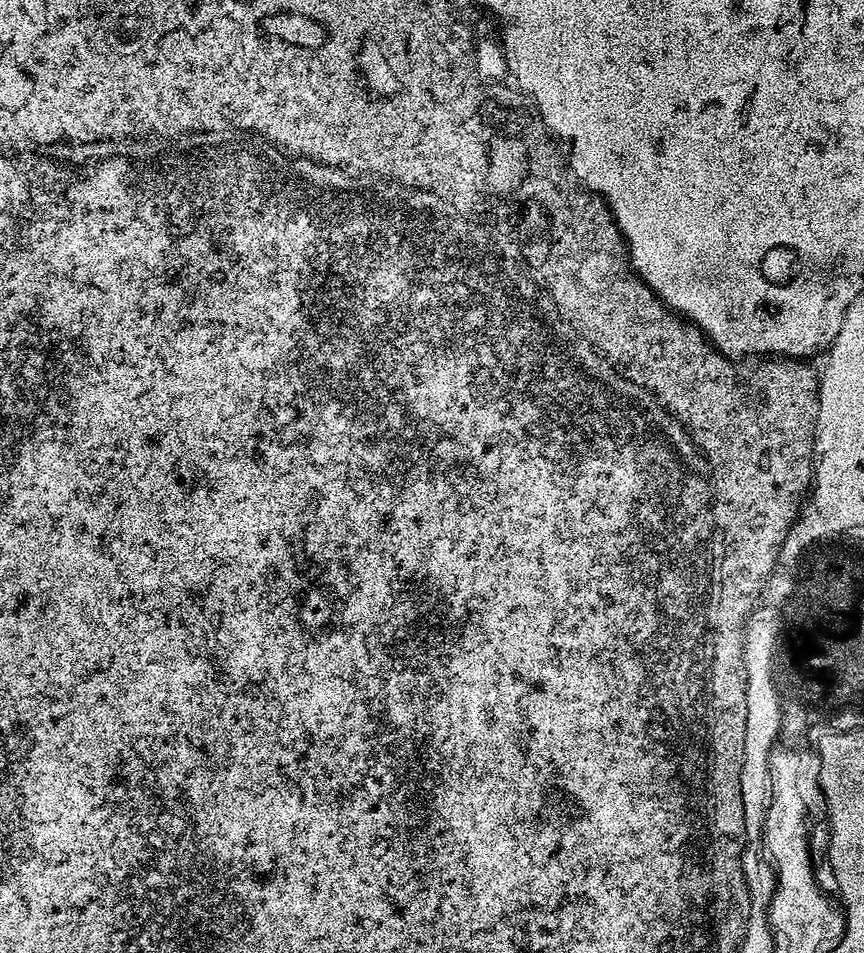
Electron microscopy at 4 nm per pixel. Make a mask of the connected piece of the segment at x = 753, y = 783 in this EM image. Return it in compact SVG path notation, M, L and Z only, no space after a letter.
M772 578L766 585L766 591L762 596L762 603L753 611L748 620L748 627L744 631L744 668L748 671L748 689L746 690L746 750L742 758L742 806L748 819L749 825L760 826L764 823L764 815L768 812L768 798L770 795L770 785L768 783L768 755L772 745L777 743L781 735L781 699L777 685L764 672L772 672L774 663L772 659L776 656L776 643L782 636L782 609L789 603L793 595L794 585L789 580L779 581Z

